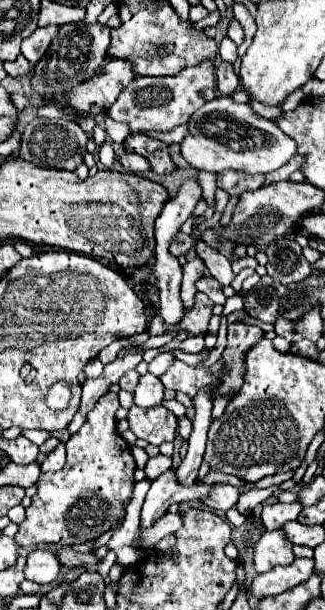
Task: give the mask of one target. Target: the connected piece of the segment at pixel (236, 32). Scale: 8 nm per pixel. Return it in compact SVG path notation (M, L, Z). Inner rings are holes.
M230 17L230 23L228 23L228 37L230 37L236 45L240 45L240 43L242 43L242 39L244 39L242 25L240 25L234 17Z

